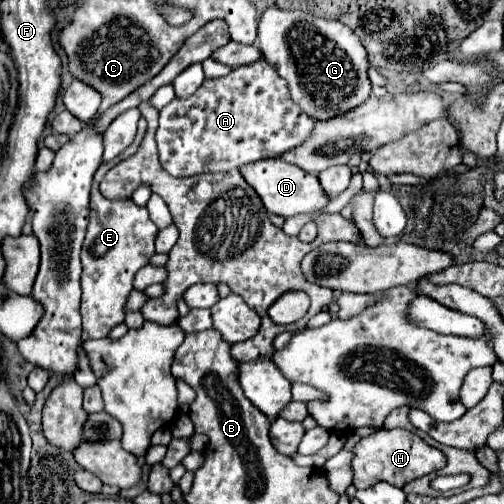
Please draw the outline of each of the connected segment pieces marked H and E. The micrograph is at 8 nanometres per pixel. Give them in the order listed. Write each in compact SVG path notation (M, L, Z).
M380 428L376 434L362 438L356 448L354 448L356 456L352 460L352 470L354 470L354 486L356 488L370 488L376 482L388 482L396 488L402 488L406 482L426 476L434 470L440 470L446 466L446 456L426 444L420 436L416 436L410 430L386 430Z
M143 117L138 122L138 129L134 142L114 160L102 162L100 168L94 174L92 184L92 196L90 196L90 224L86 232L86 240L82 246L82 342L90 338L106 338L108 332L124 322L124 304L126 296L132 290L134 274L150 262L154 256L154 240L158 234L156 224L150 220L150 214L144 206L136 205L131 198L126 200L108 200L100 194L98 186L114 164L130 158L144 134L146 134L147 122Z

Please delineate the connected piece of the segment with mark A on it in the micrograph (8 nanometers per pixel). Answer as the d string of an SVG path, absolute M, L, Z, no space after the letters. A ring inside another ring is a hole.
M266 60L234 68L228 76L204 80L190 98L174 98L160 110L160 126L156 132L160 162L172 176L194 176L202 172L228 172L232 168L252 164L264 158L276 158L296 148L310 136L314 120L290 98L288 84Z

